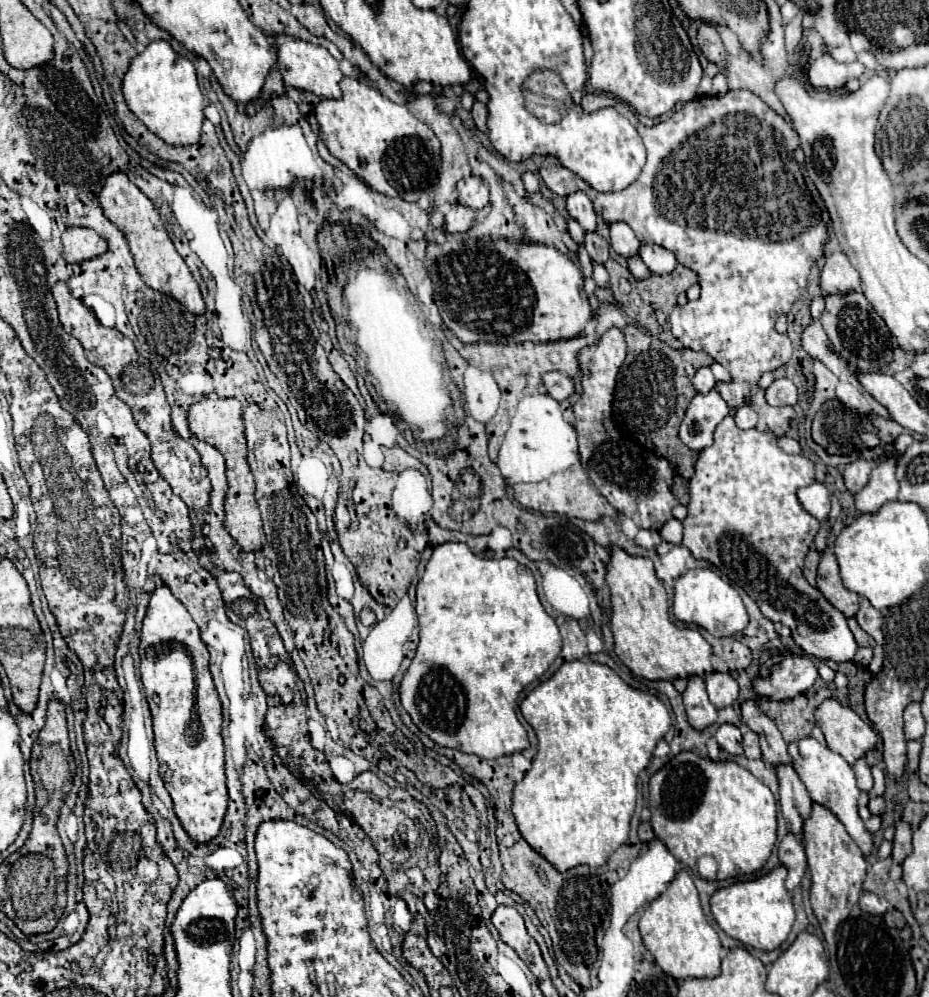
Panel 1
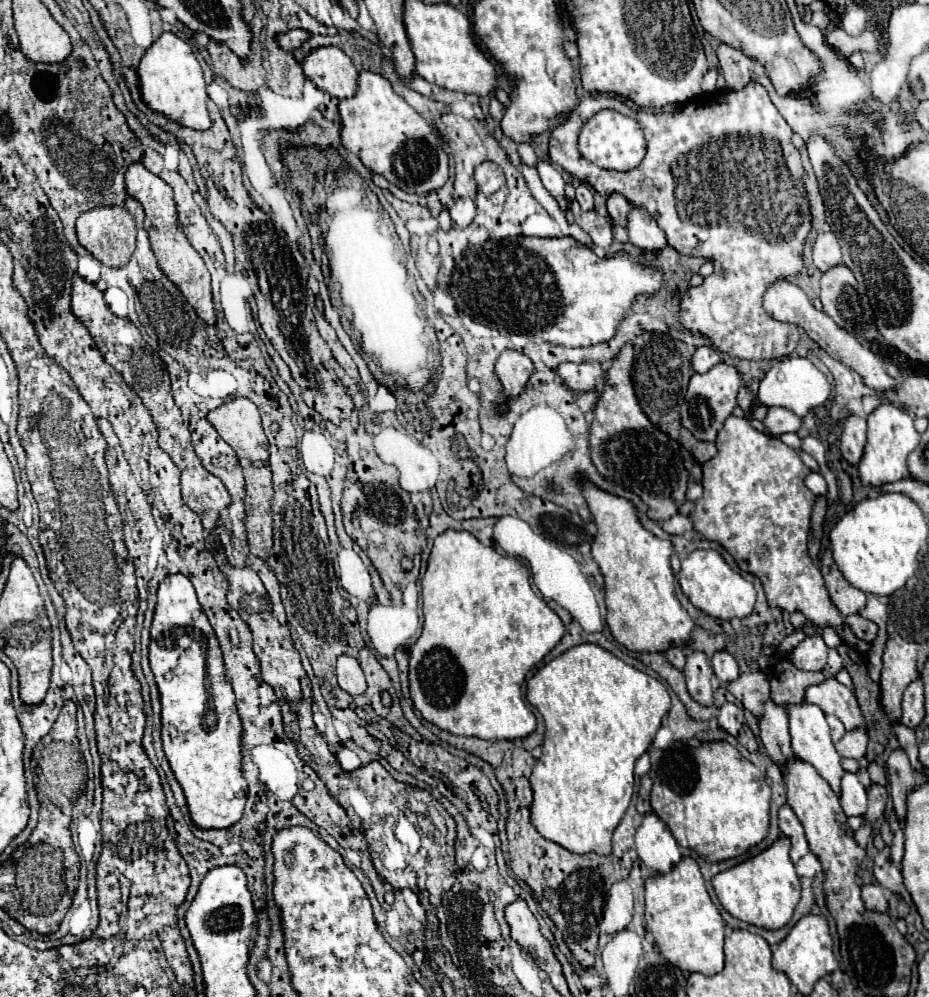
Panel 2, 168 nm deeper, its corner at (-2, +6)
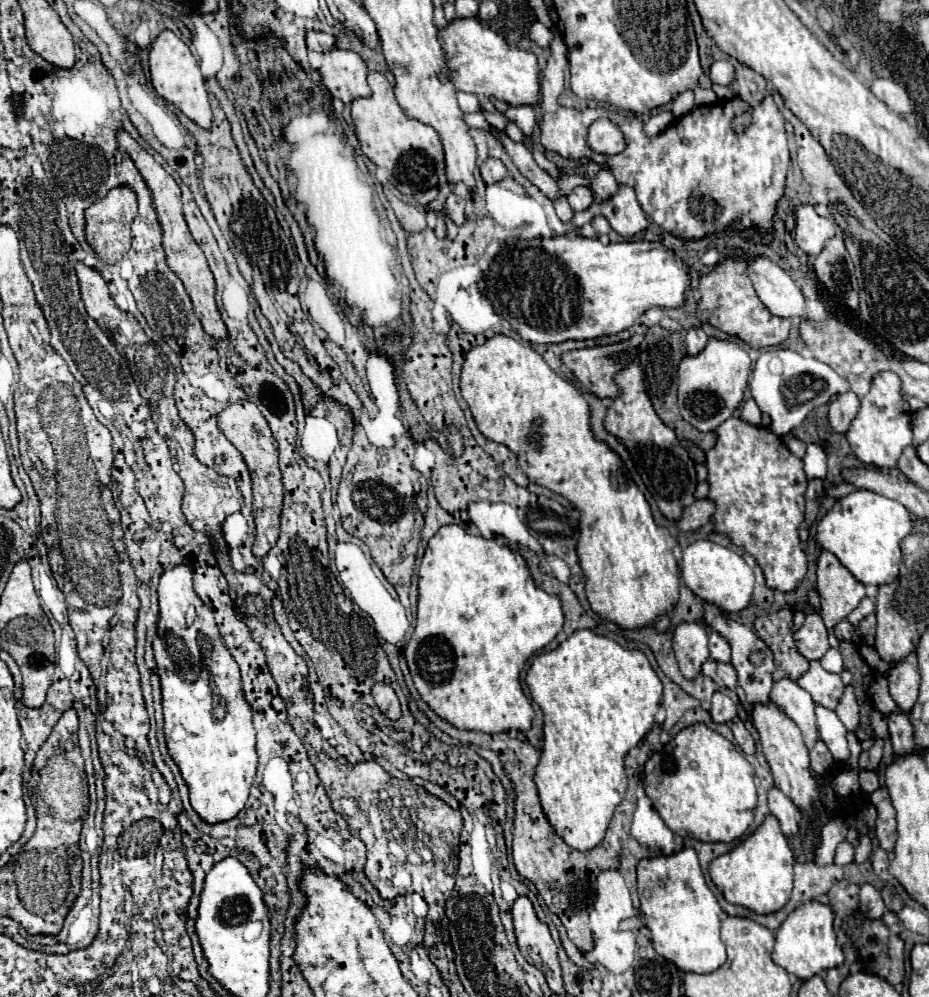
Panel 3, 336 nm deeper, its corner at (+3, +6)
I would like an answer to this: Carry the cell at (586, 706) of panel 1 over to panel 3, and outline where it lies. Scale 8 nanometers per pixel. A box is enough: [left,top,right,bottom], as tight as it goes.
[525,630,663,852]

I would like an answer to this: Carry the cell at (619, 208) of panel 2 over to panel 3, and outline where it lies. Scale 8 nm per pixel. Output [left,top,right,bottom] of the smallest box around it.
[591,168,617,200]

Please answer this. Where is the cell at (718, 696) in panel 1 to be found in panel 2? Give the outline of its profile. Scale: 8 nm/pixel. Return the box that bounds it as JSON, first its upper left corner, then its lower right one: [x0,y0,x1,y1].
[712,650,740,684]

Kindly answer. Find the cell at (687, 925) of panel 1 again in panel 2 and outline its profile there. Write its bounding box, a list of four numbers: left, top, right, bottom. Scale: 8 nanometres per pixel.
[646,856,724,976]

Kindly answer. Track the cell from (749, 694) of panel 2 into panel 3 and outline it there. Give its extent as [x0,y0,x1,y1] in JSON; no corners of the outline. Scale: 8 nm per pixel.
[701,660,737,688]

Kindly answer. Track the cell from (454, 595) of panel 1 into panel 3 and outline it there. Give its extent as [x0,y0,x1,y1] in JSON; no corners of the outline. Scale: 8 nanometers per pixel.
[405,526,563,734]

